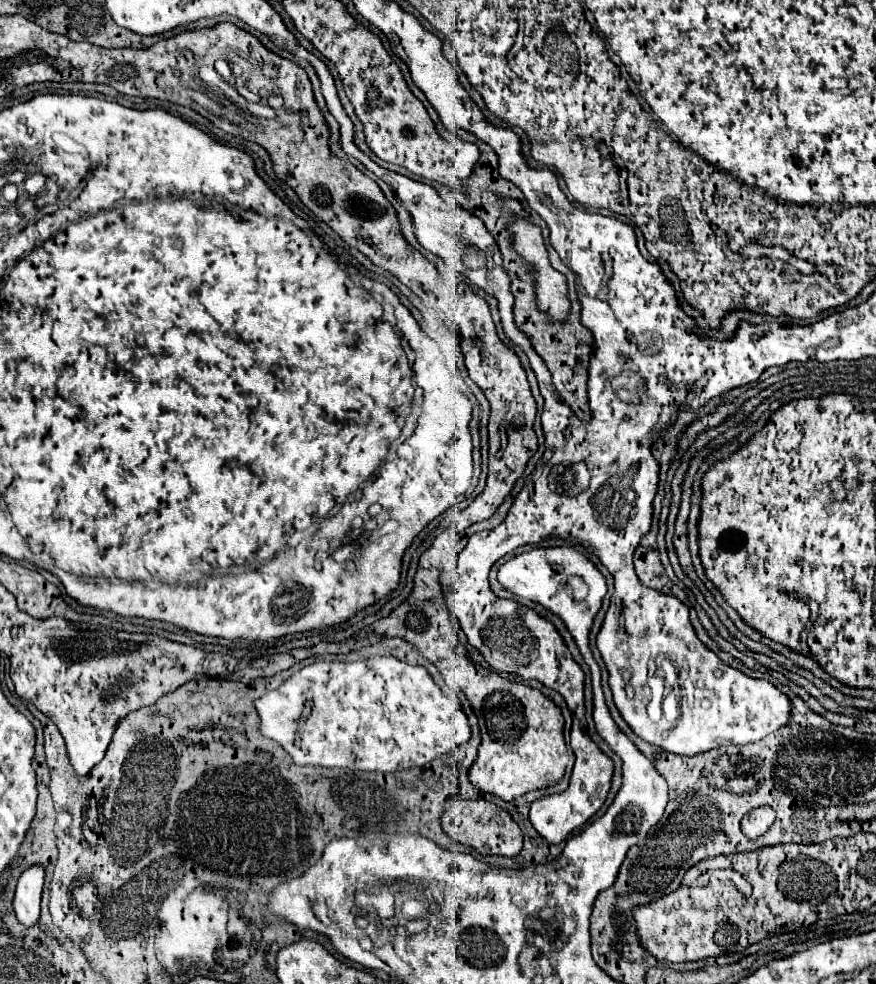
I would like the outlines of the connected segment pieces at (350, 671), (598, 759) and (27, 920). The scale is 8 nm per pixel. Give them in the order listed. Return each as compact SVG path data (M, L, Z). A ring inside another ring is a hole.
M392 656L304 666L276 690L258 698L254 706L260 714L260 732L266 738L276 740L300 766L310 764L368 772L400 772L414 766L424 766L470 738L470 726L460 700L446 696L434 684L426 668L400 662Z
M577 718L573 719L570 732L570 747L575 754L575 763L570 784L560 794L542 796L530 806L530 822L536 832L550 844L560 844L568 838L574 828L584 826L604 804L612 780L612 760L592 742L592 738ZM580 743L580 745L578 744Z
M34 864L22 872L14 896L14 912L24 926L34 926L40 918L40 896L44 886L44 868Z

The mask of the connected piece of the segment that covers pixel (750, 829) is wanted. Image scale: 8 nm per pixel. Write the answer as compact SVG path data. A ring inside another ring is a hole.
M760 806L752 812L748 812L742 820L742 832L746 838L760 838L762 834L766 834L766 830L772 826L776 812L770 806Z

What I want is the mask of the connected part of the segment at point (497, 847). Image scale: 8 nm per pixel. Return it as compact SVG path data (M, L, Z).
M456 800L452 808L448 808L440 818L442 830L456 840L458 844L470 846L482 856L496 854L496 856L516 856L522 850L522 830L512 820L512 816L502 810L500 806L486 802L486 800Z

